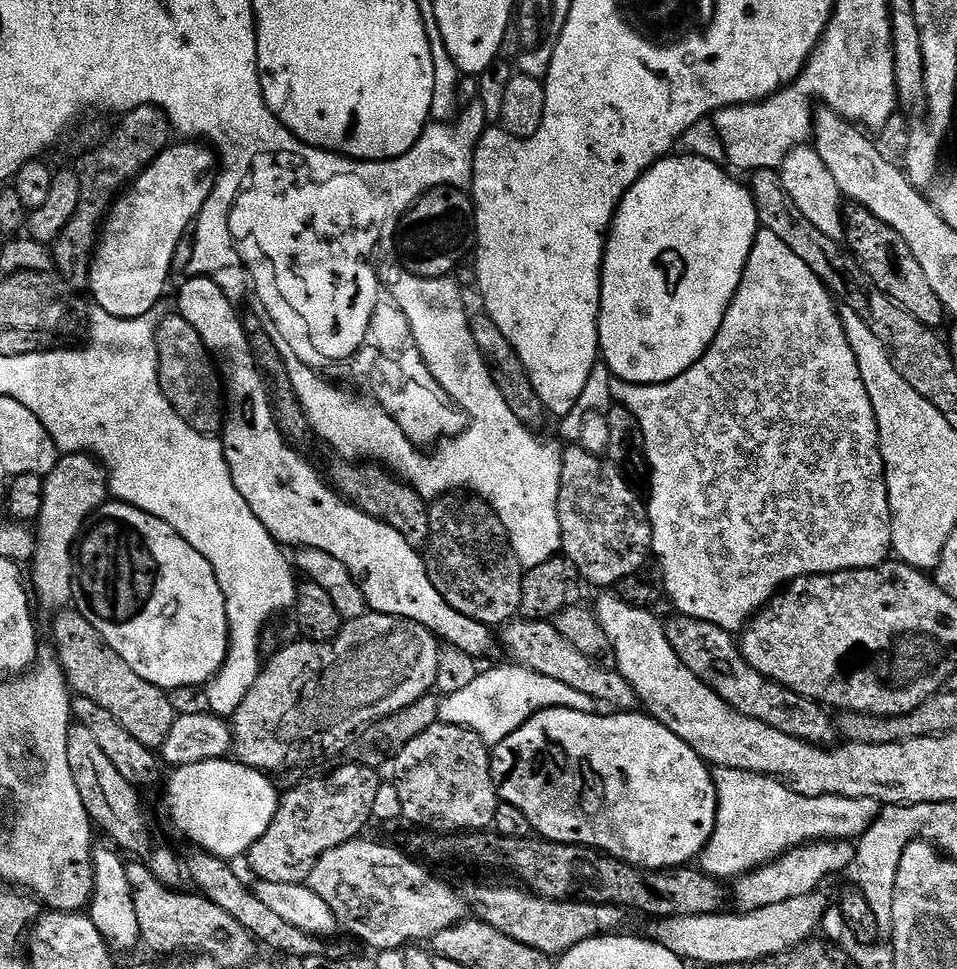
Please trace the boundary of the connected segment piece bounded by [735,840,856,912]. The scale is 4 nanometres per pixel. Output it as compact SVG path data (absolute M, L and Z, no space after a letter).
M818 840L799 848L792 848L785 856L780 856L771 864L757 868L739 877L736 884L736 900L744 912L754 912L757 908L769 908L794 898L817 891L827 876L840 872L843 868L851 869L856 858L856 844L847 840Z

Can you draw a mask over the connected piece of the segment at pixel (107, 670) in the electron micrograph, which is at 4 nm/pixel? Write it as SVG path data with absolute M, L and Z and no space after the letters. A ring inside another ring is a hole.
M64 610L52 624L52 636L56 639L54 655L60 661L60 668L68 679L68 687L76 696L85 696L94 701L102 710L110 710L142 746L160 750L170 735L176 720L176 711L171 695L165 689L138 678L122 658L86 622L86 618L75 610Z

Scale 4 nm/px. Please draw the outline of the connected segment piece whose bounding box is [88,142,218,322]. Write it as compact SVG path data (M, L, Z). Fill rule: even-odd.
M179 142L173 143L168 147L161 156L146 171L140 173L135 180L132 181L130 187L113 203L102 229L102 235L96 245L95 253L92 257L92 270L88 274L88 288L92 292L91 299L94 301L96 308L106 310L106 314L114 314L114 318L126 318L130 322L139 321L139 316L144 316L160 299L164 296L164 287L168 284L168 276L173 275L172 259L174 258L174 250L178 250L178 242L182 242L182 238L189 235L190 229L195 225L196 219L200 216L202 206L206 206L206 202L210 198L210 194L216 185L218 175L218 157L211 147L205 146L200 142Z

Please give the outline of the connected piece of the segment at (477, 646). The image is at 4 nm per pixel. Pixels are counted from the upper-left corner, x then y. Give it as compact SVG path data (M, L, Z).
M208 276L188 278L176 296L175 311L182 318L186 318L186 322L190 322L194 330L198 330L198 338L202 338L212 359L218 365L226 393L222 460L238 494L246 498L248 511L255 514L262 526L266 526L277 544L289 549L292 547L292 550L317 548L326 550L326 554L334 554L334 558L338 558L338 562L342 562L342 566L346 566L346 570L350 570L350 574L360 581L360 589L371 611L418 622L430 629L436 639L445 645L483 658L491 650L492 640L494 644L493 629L482 622L474 622L474 618L466 618L466 614L458 614L458 610L454 610L454 606L450 606L446 598L442 598L442 594L432 591L425 557L414 546L410 546L410 542L406 542L406 538L402 538L402 534L398 534L394 526L386 526L386 522L378 522L378 518L370 518L370 514L359 512L353 504L349 504L323 475L313 468L312 463L286 442L276 425L272 397L268 395L268 388L264 385L262 374L254 362L244 321L241 313L236 313L236 308L234 301Z

